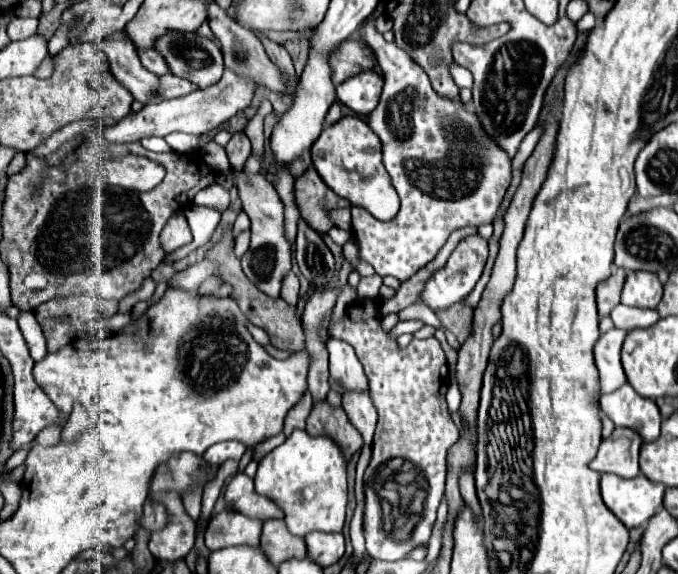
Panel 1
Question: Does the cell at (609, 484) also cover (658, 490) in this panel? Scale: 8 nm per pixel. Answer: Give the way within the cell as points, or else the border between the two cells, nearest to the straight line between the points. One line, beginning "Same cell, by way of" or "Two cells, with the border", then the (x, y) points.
Same cell, by way of (619, 494)

